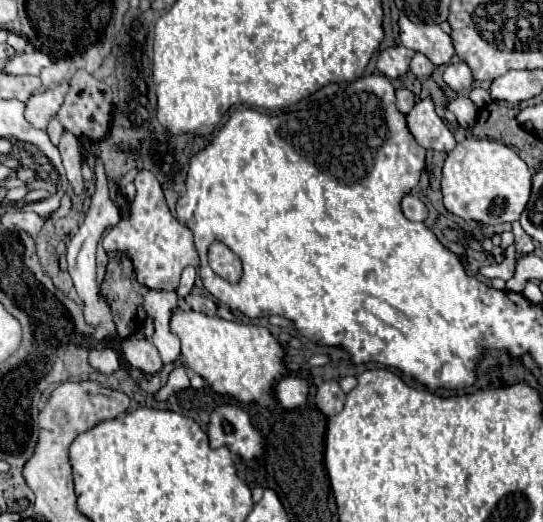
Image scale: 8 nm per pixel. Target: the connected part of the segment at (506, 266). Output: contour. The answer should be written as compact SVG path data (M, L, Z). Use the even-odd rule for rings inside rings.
M511 244L506 250L506 258L502 263L482 267L478 272L489 279L501 278L507 281L514 275L516 256L514 244Z

